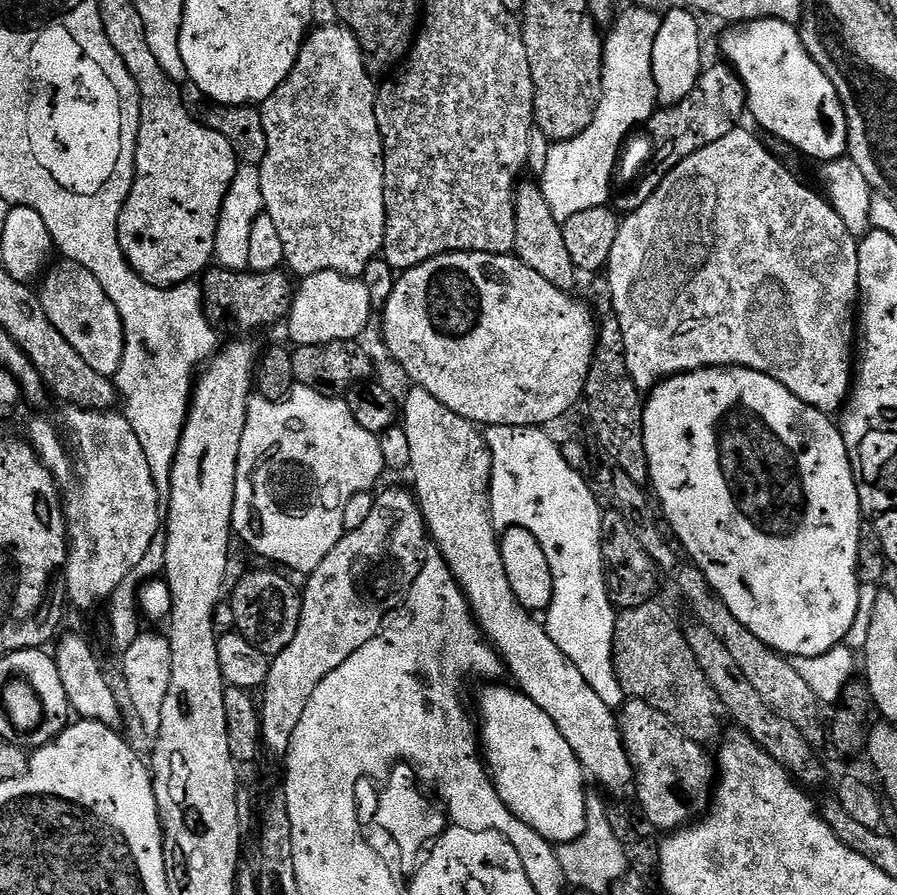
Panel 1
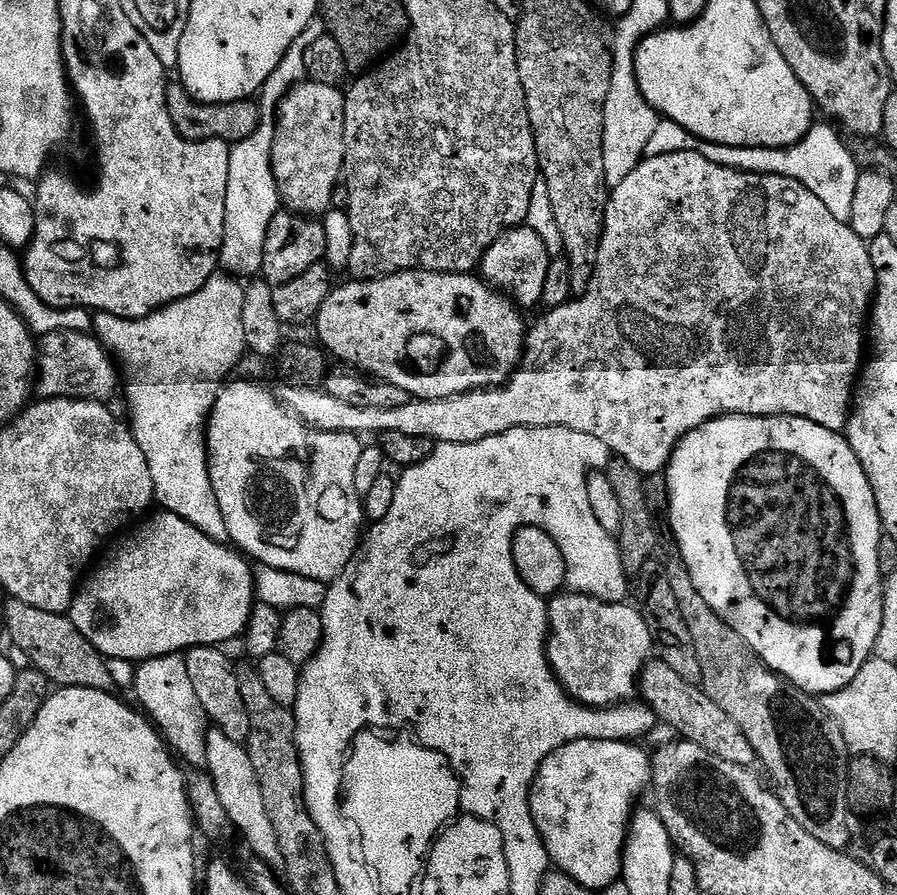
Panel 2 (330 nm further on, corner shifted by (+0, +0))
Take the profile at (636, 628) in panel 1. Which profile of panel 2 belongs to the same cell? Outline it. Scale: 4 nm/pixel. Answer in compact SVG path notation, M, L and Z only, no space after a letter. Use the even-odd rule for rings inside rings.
M653 659L643 673L642 700L652 709L657 721L674 726L680 738L701 744L703 748L710 750L710 754L726 762L734 762L734 766L751 769L757 763L754 746L750 746L738 722L734 722L734 718L730 718L730 714L726 714L722 706L715 704L703 687L686 682L686 678L670 670L665 660Z

